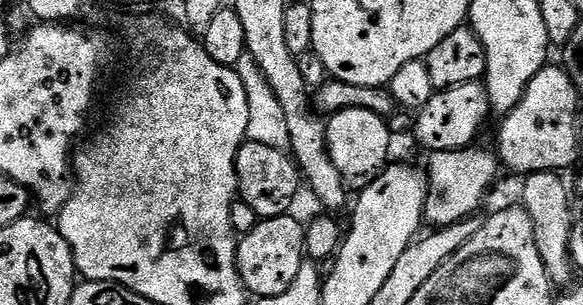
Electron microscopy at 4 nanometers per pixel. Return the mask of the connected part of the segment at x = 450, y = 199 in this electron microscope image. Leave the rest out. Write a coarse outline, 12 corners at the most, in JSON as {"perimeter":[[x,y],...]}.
{"perimeter":[[477,147],[428,157],[424,219],[468,220],[499,160]]}

